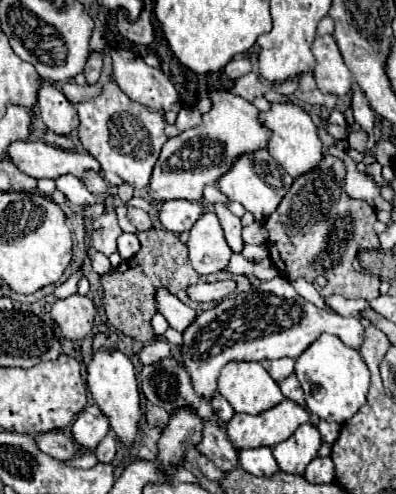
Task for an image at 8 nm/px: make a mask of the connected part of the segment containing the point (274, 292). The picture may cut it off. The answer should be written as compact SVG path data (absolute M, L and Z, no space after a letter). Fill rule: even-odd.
M277 276L259 284L259 292L243 292L225 298L211 310L199 312L197 320L183 332L181 362L189 370L193 388L203 398L211 398L217 388L221 368L231 360L263 360L263 358L297 358L323 332L335 334L349 348L361 348L365 326L357 318L345 318L319 310L303 300L287 278Z

